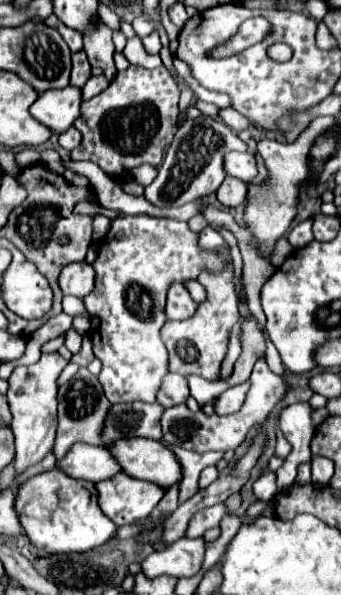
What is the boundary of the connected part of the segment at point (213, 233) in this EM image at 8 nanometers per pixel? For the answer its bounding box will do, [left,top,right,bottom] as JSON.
[200,227,230,249]

